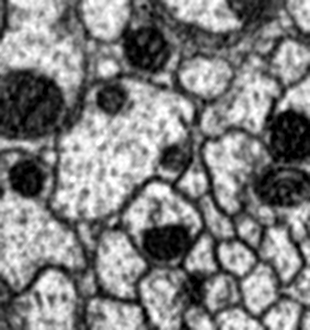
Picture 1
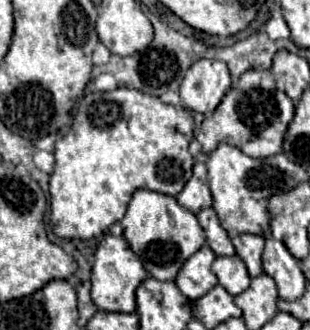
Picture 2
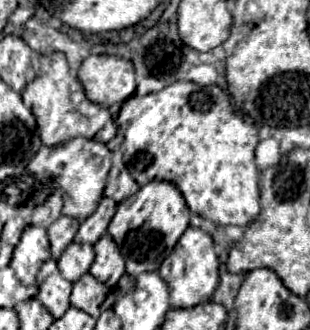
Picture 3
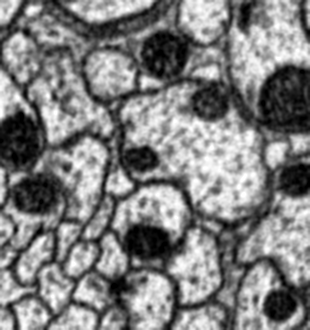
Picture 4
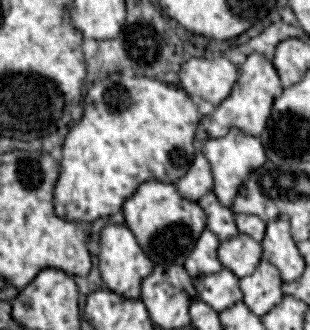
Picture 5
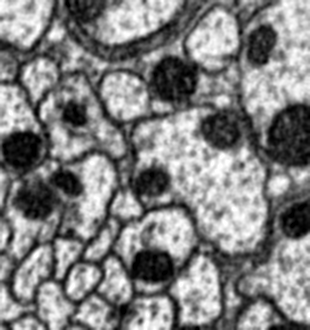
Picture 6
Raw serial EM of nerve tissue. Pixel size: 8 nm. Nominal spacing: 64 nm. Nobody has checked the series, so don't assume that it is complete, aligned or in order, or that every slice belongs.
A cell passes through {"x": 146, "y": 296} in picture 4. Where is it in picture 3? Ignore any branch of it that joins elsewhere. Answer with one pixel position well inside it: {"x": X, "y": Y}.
{"x": 139, "y": 301}

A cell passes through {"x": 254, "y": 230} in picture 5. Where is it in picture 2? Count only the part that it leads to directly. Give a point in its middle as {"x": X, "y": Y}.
{"x": 248, "y": 247}

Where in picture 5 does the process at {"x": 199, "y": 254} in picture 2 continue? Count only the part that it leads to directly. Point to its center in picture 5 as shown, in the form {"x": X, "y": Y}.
{"x": 204, "y": 261}

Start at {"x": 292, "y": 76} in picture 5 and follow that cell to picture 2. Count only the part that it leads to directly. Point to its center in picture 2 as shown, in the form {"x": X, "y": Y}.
{"x": 292, "y": 72}

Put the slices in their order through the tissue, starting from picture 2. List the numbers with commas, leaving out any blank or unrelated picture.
2, 6, 4, 3, 1, 5

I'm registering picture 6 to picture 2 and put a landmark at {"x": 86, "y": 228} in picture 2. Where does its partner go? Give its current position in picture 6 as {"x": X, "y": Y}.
{"x": 233, "y": 247}

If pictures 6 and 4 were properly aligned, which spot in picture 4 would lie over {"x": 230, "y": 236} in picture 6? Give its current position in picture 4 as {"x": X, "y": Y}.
{"x": 229, "y": 205}

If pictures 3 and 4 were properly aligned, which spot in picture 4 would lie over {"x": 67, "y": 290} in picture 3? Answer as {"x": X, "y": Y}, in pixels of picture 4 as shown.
{"x": 67, "y": 286}

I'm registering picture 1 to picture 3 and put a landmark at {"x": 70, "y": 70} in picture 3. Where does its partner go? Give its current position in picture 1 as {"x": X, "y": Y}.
{"x": 237, "y": 68}

